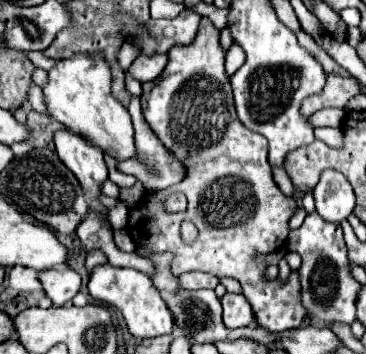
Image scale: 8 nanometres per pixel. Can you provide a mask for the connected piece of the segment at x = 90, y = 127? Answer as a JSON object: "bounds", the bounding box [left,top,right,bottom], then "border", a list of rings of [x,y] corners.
{"bounds":[42,52,136,160],"border":[[[102,52],[76,54],[58,60],[48,70],[48,82],[42,88],[48,114],[76,134],[88,138],[94,146],[110,152],[118,160],[128,160],[136,154],[134,132],[128,110],[112,96],[112,70]]]}

